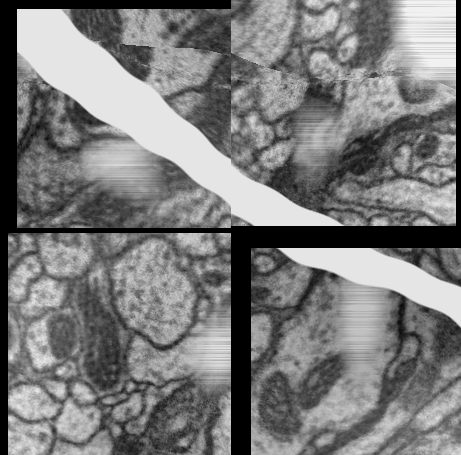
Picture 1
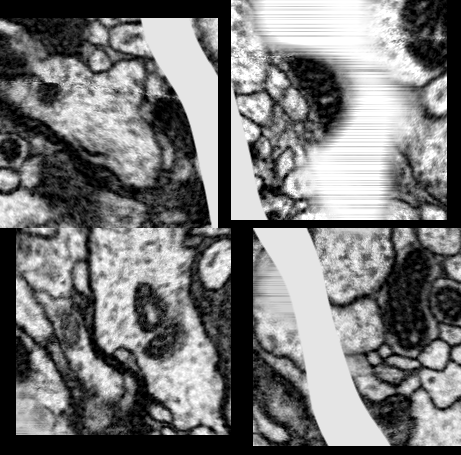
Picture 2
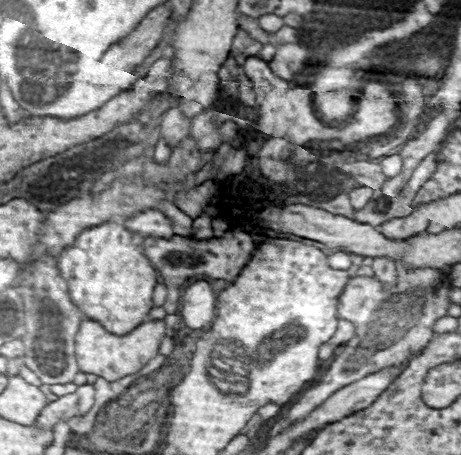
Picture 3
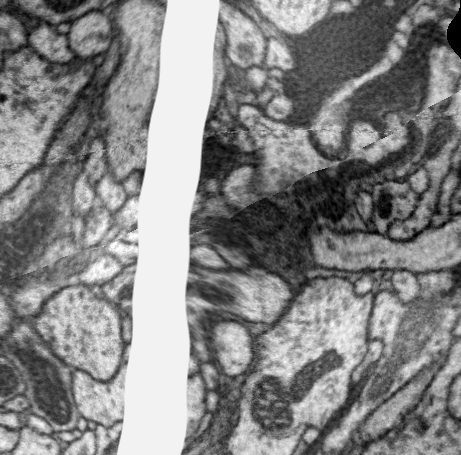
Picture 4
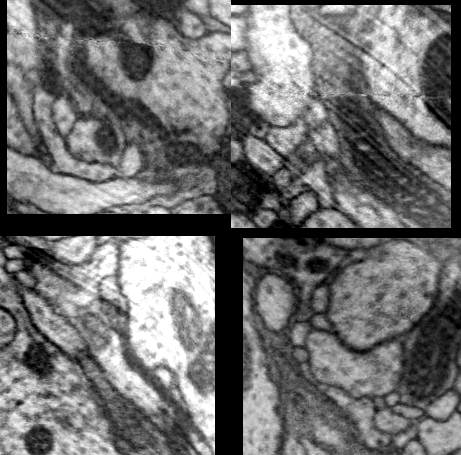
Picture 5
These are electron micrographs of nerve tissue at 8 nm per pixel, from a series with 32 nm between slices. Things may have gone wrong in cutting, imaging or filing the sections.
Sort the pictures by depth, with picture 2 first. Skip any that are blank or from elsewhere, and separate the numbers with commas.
2, 5, 1, 4, 3

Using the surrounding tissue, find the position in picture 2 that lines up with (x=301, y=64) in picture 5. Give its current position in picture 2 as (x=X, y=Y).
(x=244, y=25)

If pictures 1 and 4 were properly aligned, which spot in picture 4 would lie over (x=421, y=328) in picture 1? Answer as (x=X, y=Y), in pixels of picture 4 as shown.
(x=386, y=331)

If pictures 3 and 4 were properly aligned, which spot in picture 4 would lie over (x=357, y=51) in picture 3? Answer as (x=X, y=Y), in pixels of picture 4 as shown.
(x=340, y=95)

